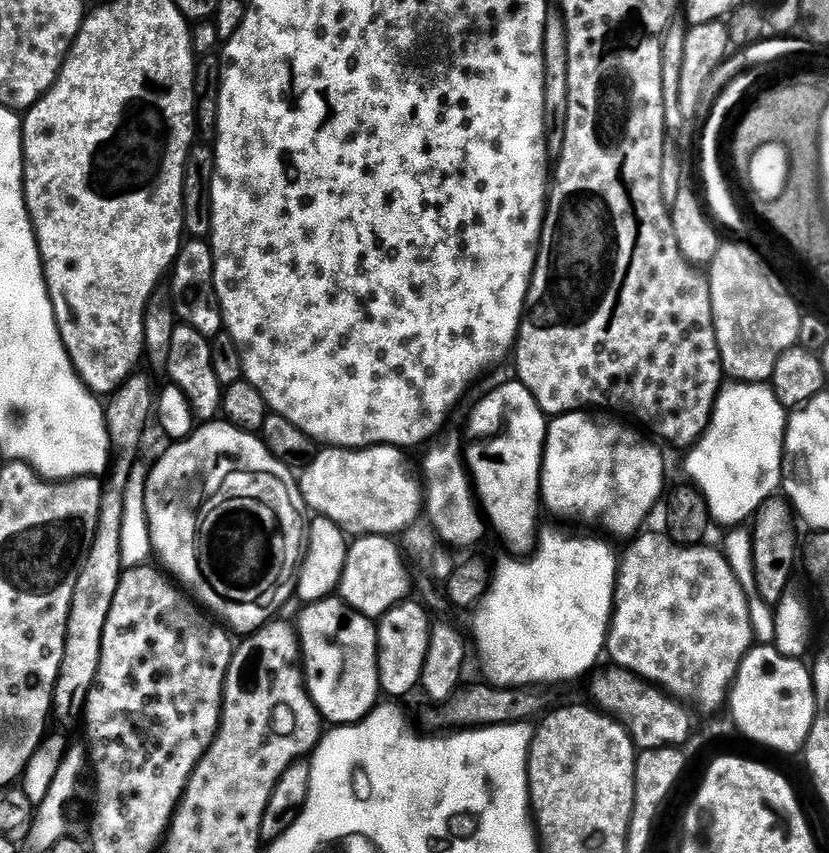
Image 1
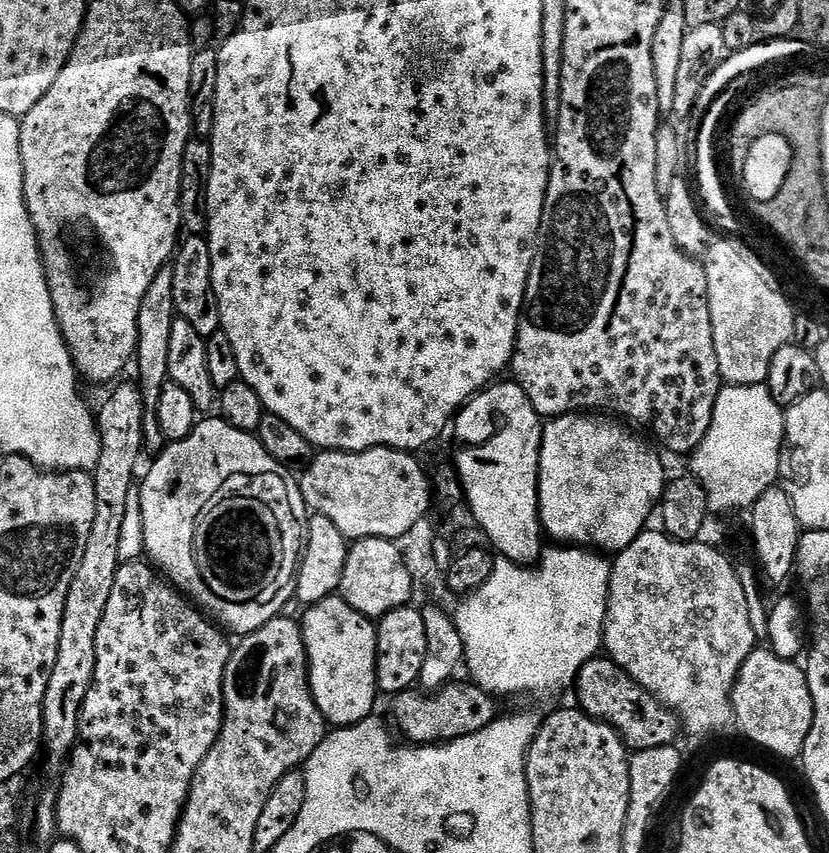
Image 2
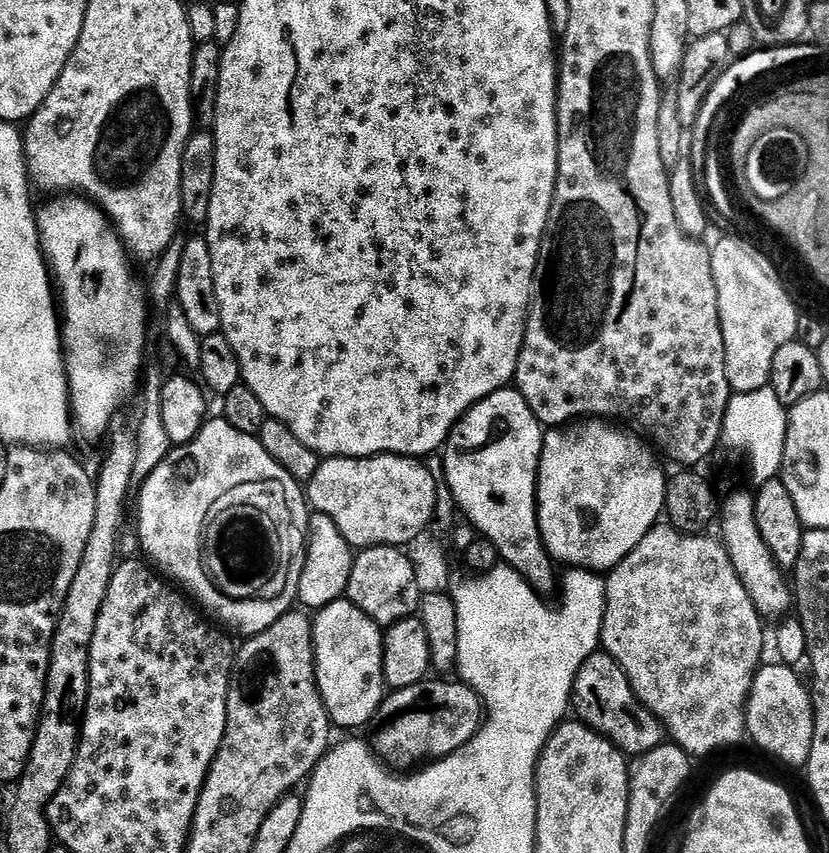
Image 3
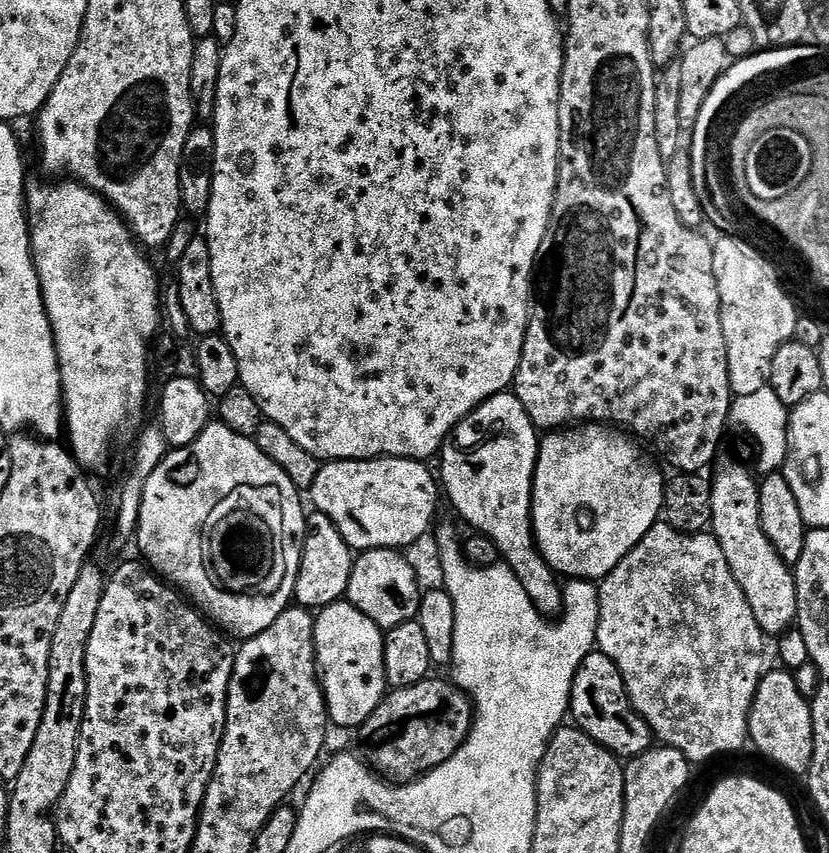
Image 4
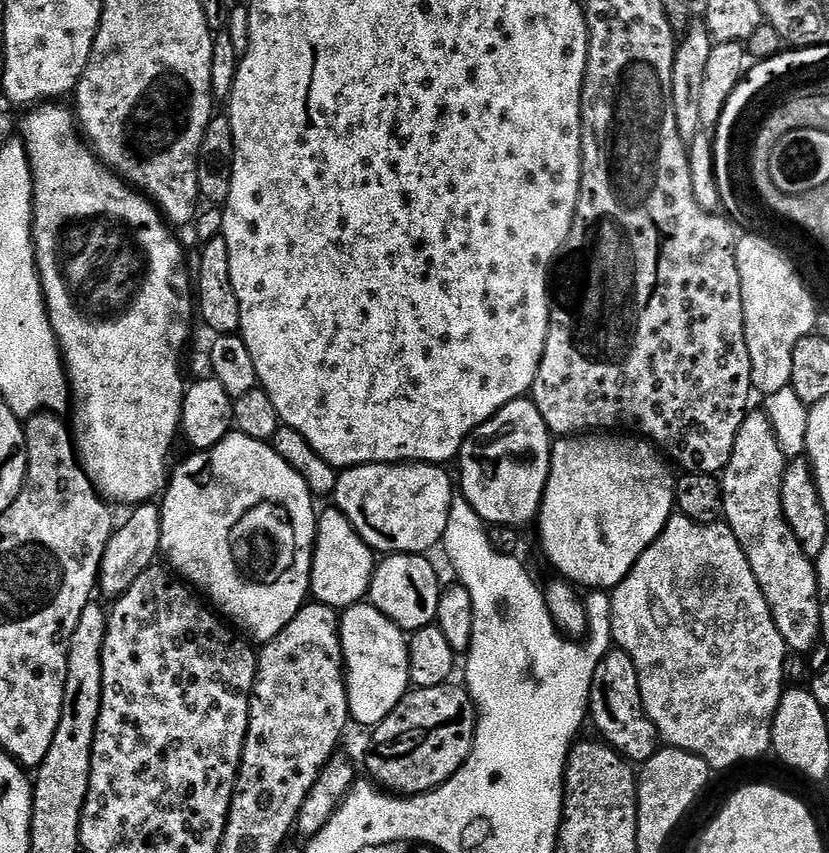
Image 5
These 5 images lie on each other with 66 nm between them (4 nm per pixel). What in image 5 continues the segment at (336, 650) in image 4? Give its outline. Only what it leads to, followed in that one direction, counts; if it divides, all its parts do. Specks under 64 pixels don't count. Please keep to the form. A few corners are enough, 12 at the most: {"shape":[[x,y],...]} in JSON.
{"shape":[[371,602],[338,616],[349,717],[410,691],[406,633]]}

